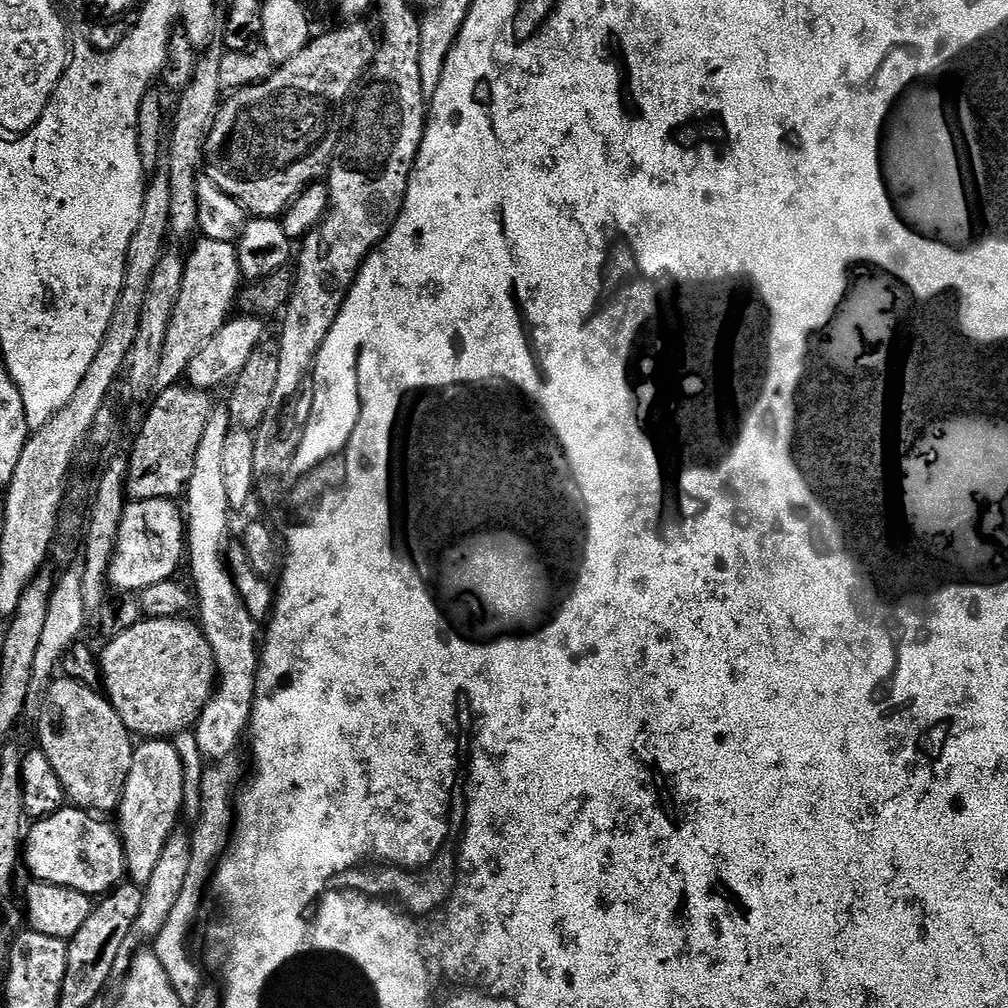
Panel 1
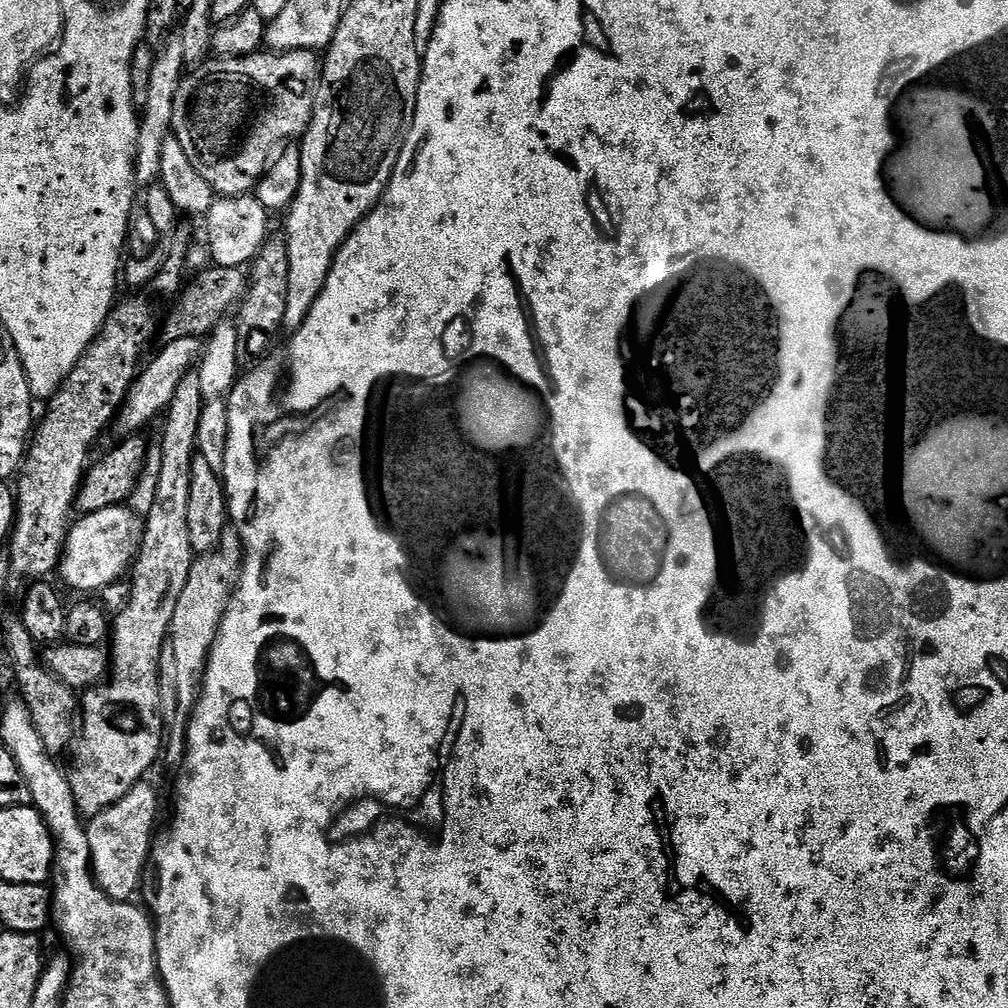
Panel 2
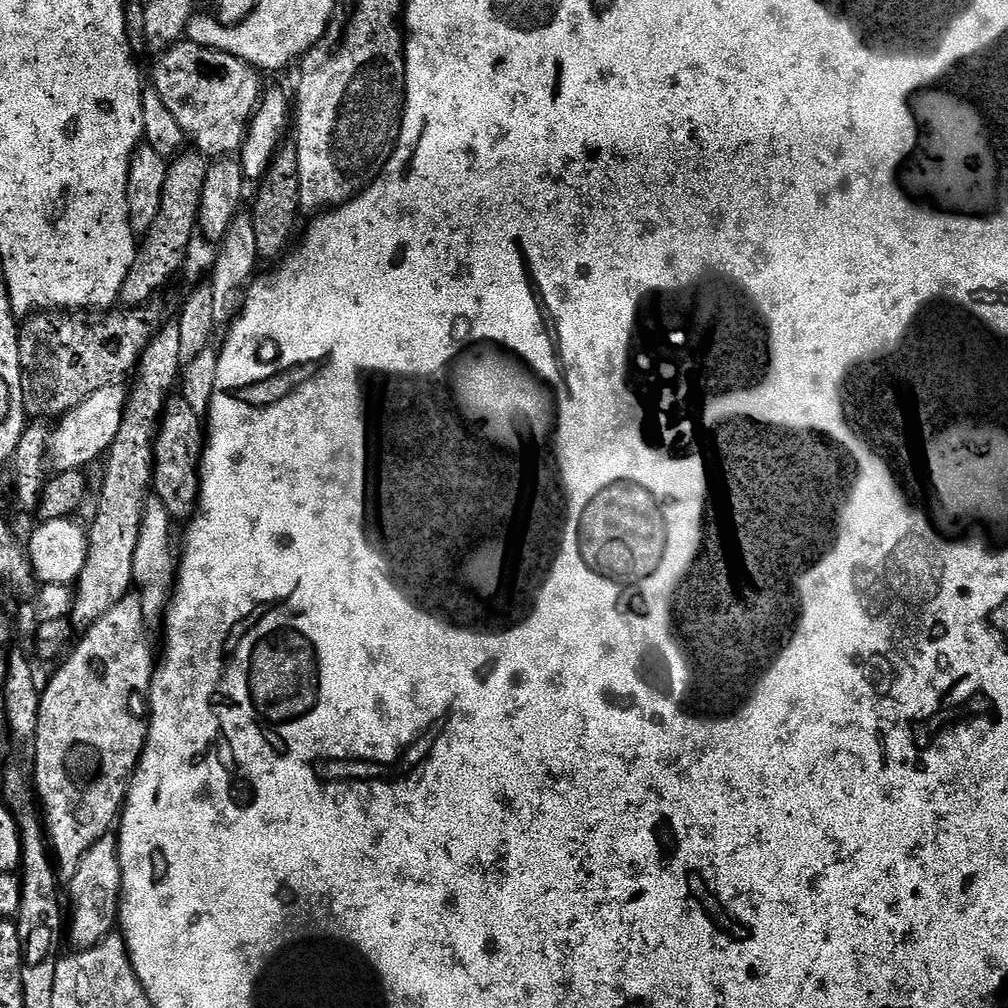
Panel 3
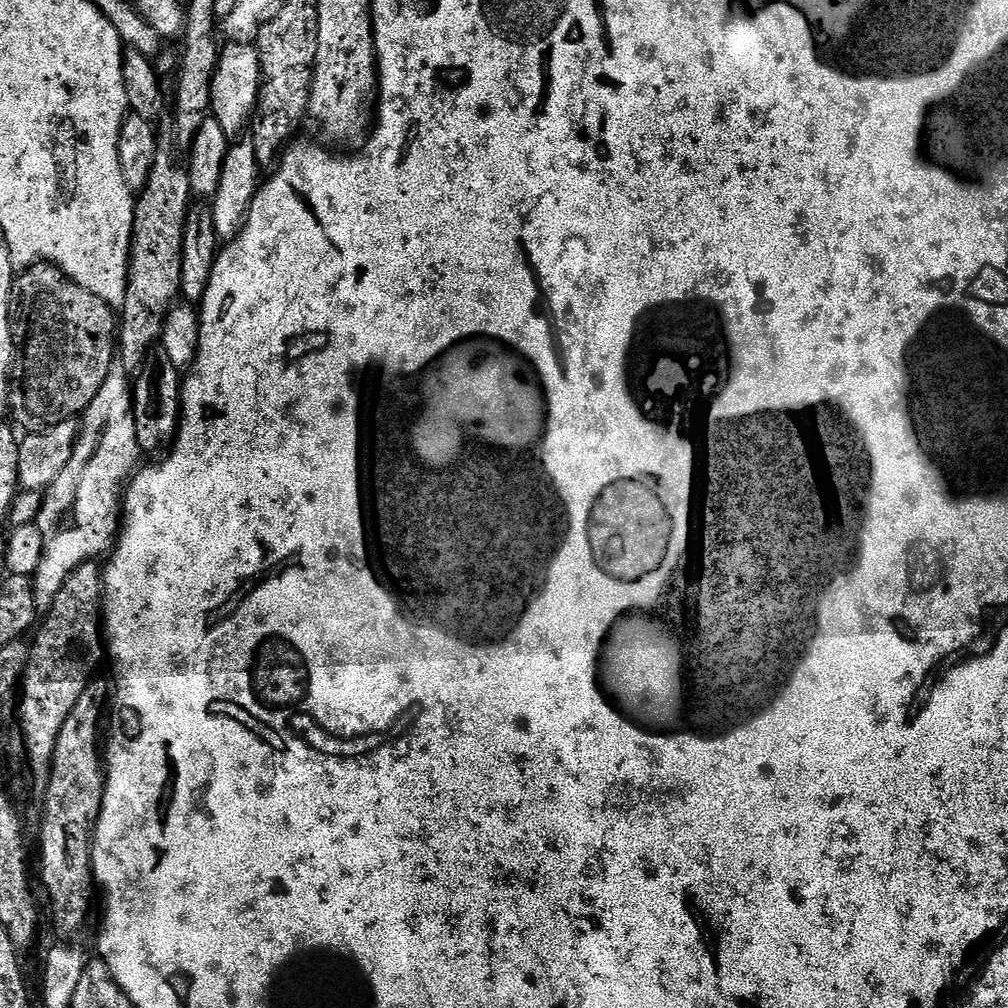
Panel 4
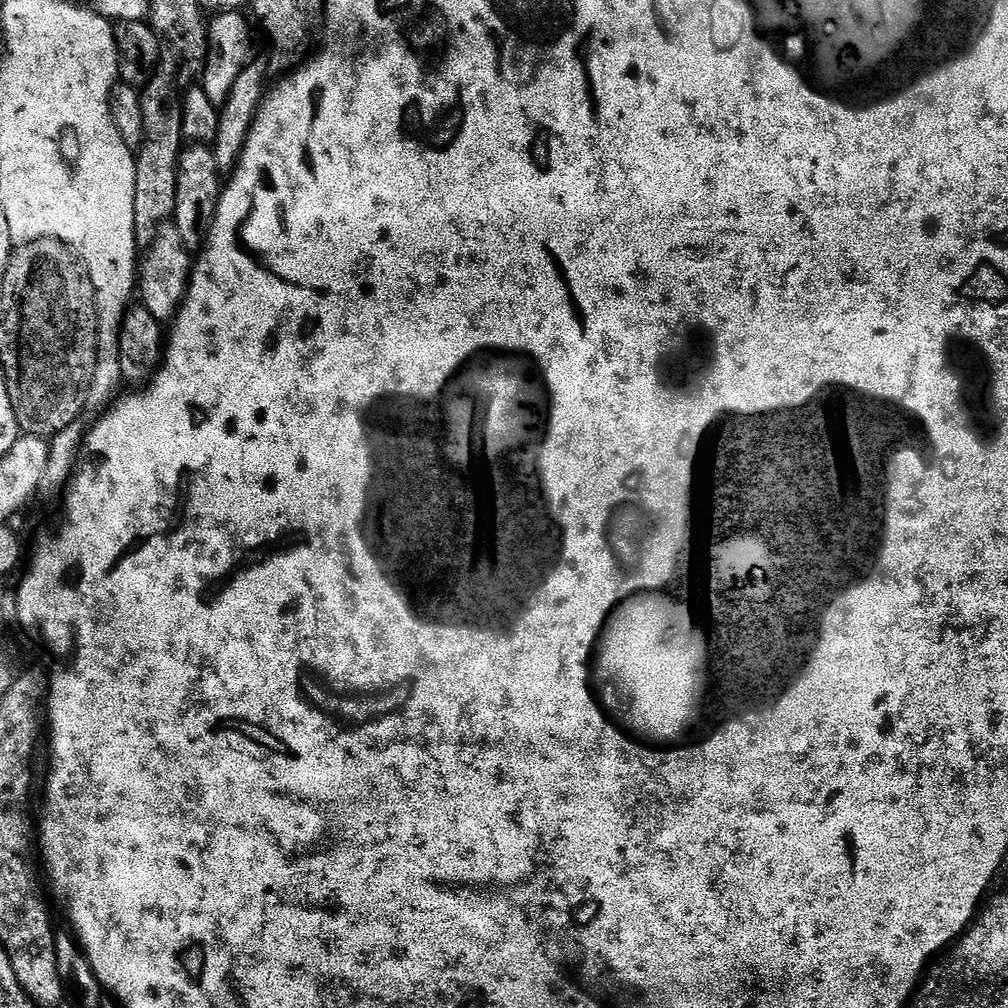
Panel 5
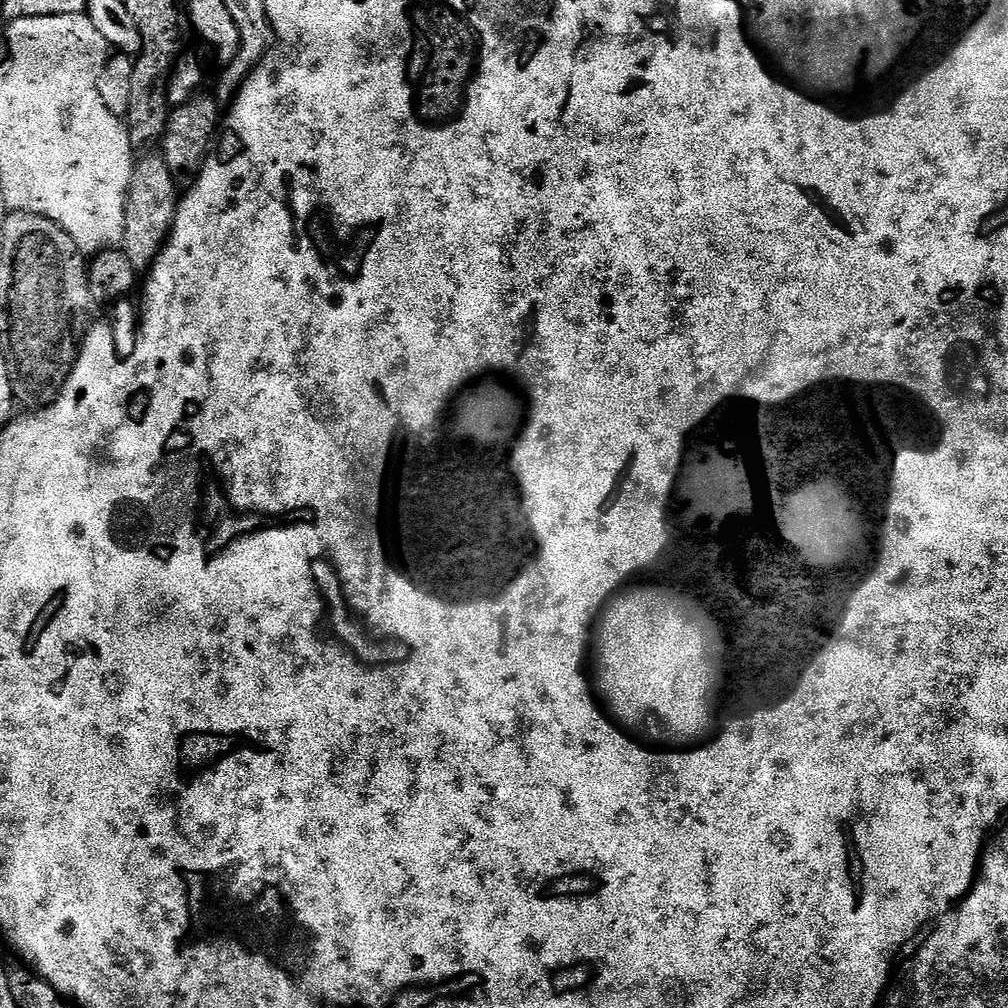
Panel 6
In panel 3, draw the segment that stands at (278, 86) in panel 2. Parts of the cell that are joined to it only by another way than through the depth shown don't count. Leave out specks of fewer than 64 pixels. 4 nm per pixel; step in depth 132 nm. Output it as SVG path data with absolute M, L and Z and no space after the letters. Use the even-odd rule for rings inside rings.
M187 38L161 51L152 64L151 87L161 95L178 126L184 132L187 143L195 151L209 158L232 158L239 153L252 123L252 114L262 95L261 73L225 52L206 46L191 44Z

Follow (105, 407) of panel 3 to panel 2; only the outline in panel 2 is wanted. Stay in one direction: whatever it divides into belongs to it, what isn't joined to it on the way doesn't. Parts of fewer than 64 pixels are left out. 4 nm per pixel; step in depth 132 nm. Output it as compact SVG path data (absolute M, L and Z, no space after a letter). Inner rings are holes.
M195 336L169 340L163 346L165 348L149 362L148 369L146 364L143 371L137 375L136 381L128 392L128 397L124 400L124 407L120 409L114 421L114 428L121 432L121 437L127 438L139 433L144 430L140 428L146 427L159 412L161 415L174 398L178 384L188 372L193 371L194 365L202 356L201 341Z

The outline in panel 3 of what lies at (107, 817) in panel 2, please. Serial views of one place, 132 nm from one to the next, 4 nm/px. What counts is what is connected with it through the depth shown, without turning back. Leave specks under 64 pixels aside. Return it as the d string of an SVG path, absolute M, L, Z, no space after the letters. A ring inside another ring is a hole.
M109 834L94 844L82 860L77 874L68 882L70 888L70 917L68 920L68 940L73 949L90 949L111 935L119 921L121 896L121 864L119 841Z

